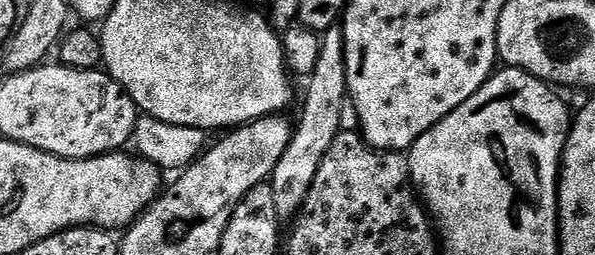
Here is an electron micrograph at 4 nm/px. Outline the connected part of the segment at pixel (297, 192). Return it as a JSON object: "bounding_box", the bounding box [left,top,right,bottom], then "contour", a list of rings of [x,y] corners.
{"bounding_box":[271,27,347,222],"contour":[[[340,27],[327,30],[321,36],[319,46],[319,62],[315,62],[315,70],[307,77],[309,89],[305,92],[305,105],[301,108],[301,117],[295,120],[293,137],[283,150],[283,158],[279,158],[279,166],[275,166],[271,183],[275,194],[275,210],[277,218],[282,222],[296,221],[311,190],[311,182],[315,182],[315,174],[319,171],[319,162],[331,150],[331,142],[343,131],[341,115],[347,112],[347,62],[345,61],[345,34]]]}

